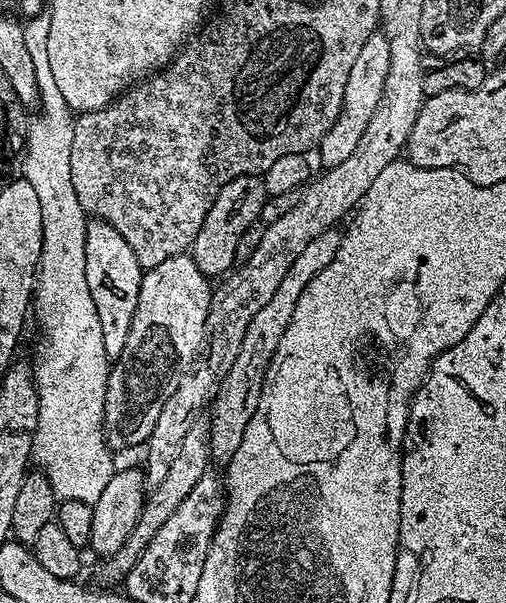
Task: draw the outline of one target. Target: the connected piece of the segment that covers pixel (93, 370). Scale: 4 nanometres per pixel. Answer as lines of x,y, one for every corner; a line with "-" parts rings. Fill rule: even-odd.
33,17
24,24
27,49
35,65
35,81
41,94
37,120
27,127
23,177
39,196
43,213
43,249
41,266
35,280
31,304
42,327
37,360
32,360
33,380
39,397
37,438
31,459
51,481
58,500
99,501
107,481
111,481
115,464
105,442
105,394
111,361
103,349
103,332
99,312
87,289
87,213
75,197
71,185
71,140
75,138
75,112
67,105
51,73
47,54
49,21

